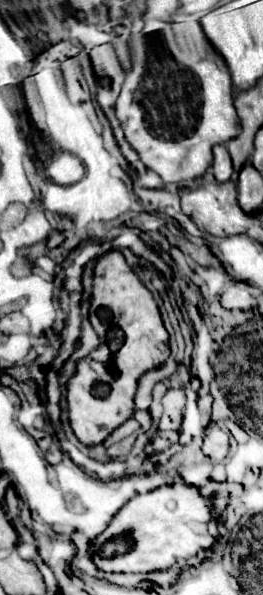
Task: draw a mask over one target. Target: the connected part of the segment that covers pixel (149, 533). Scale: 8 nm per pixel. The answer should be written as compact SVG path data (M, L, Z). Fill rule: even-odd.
M168 484L148 494L136 494L126 502L114 516L110 526L98 536L94 544L94 562L102 570L112 572L154 572L166 570L180 558L198 556L198 552L210 552L220 540L218 522L210 518L214 506L210 498L200 494L198 486L192 484ZM112 538L126 538L128 550L118 556L104 556L102 546Z

